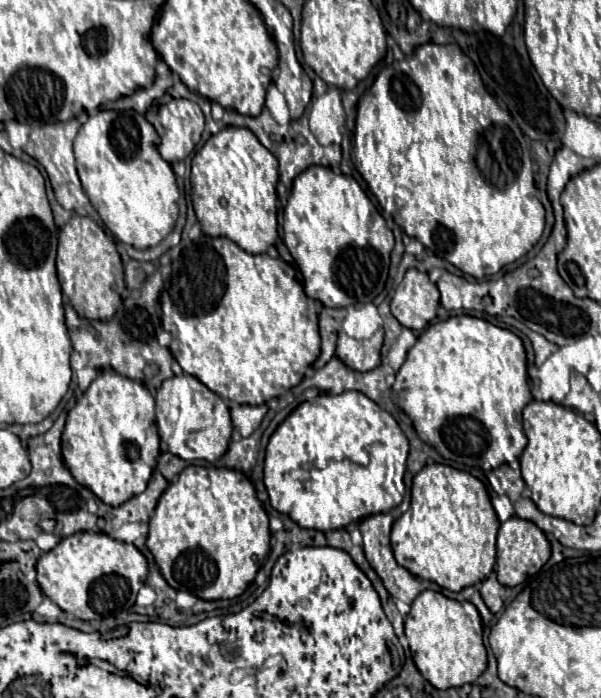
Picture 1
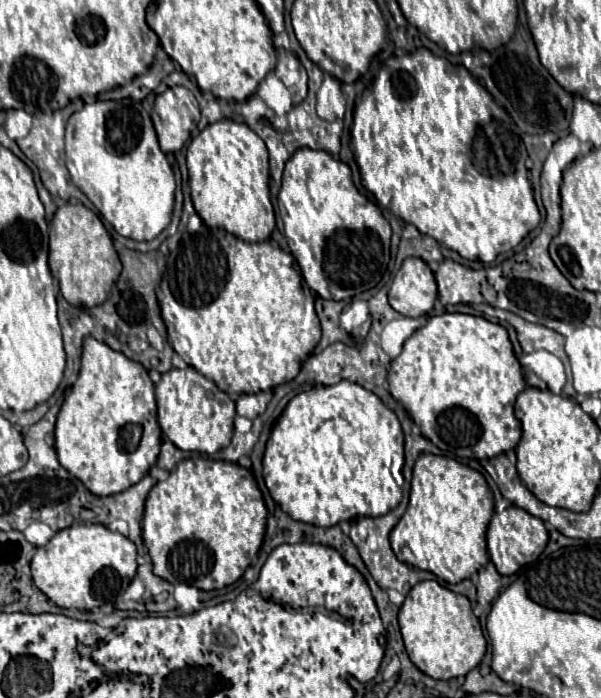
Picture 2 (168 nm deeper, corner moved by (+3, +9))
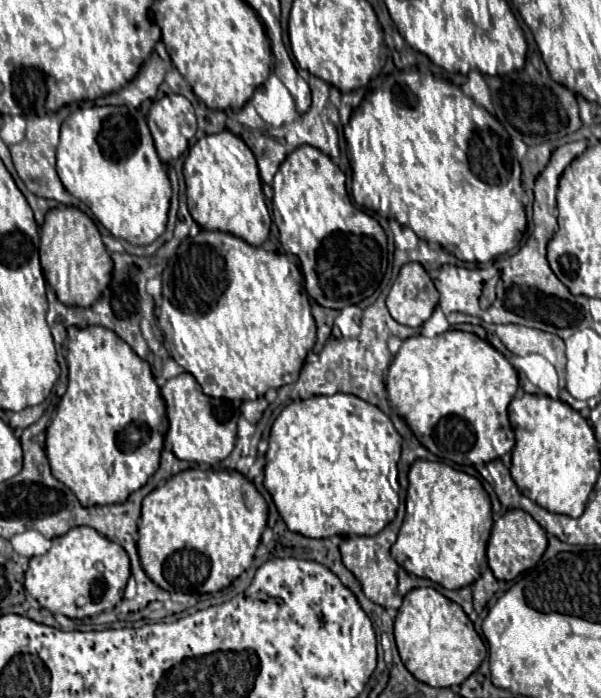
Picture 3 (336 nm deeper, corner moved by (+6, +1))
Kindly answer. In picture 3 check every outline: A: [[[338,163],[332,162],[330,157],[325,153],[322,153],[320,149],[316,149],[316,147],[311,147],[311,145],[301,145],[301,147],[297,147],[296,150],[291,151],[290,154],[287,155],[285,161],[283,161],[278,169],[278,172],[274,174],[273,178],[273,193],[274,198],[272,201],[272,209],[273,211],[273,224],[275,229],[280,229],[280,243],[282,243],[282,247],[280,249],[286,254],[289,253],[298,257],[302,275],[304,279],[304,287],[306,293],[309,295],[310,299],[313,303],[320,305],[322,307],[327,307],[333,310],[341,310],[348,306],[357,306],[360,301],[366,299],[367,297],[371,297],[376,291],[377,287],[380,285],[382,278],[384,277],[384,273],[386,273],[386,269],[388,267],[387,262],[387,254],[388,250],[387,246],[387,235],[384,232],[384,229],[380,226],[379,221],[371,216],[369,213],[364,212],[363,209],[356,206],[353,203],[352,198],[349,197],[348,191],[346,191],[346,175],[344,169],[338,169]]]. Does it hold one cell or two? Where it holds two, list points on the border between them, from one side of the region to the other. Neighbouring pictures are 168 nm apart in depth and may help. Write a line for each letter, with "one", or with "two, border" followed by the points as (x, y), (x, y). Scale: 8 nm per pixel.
A: one

